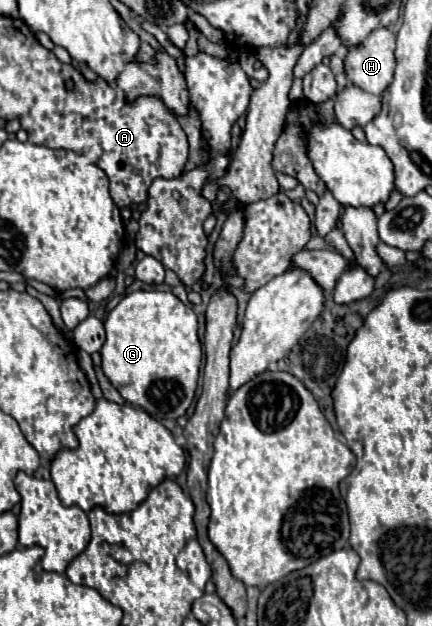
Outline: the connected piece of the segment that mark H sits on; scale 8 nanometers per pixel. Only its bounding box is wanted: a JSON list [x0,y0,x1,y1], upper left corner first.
[344,28,396,96]

